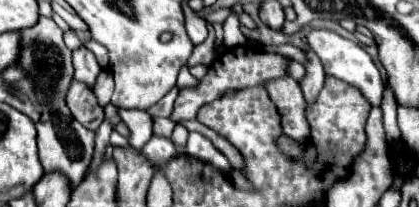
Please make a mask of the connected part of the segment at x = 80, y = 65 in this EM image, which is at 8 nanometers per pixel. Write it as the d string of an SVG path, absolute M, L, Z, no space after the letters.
M81 45L79 49L73 51L73 67L75 67L75 79L93 87L95 77L99 75L101 67L99 67L95 55L85 45Z

